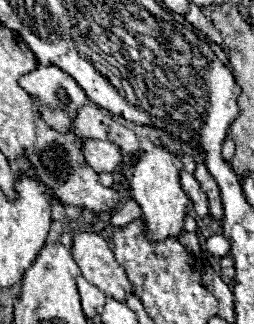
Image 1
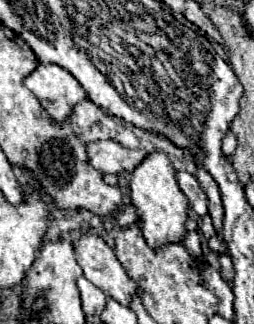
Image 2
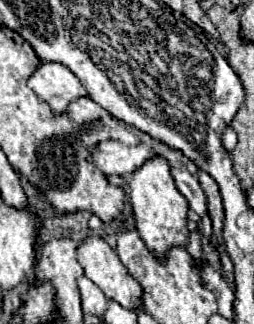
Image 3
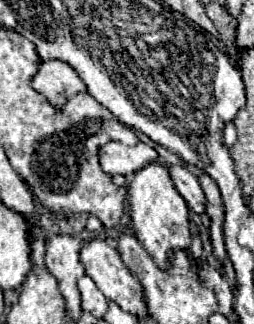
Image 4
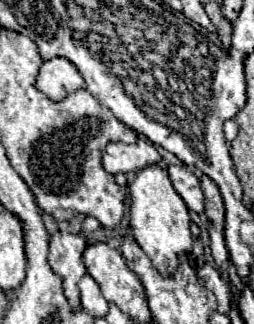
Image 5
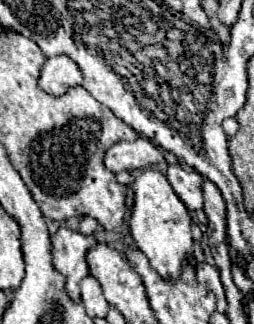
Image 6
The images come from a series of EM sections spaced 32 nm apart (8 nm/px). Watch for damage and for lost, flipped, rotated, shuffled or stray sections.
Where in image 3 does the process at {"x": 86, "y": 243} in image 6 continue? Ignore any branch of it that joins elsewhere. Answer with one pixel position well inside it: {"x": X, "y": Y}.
{"x": 59, "y": 262}

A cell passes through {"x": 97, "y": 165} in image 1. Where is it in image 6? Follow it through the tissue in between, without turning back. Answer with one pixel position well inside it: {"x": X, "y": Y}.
{"x": 125, "y": 156}

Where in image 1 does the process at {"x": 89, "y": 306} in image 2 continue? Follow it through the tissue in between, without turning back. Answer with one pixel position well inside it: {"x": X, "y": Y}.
{"x": 94, "y": 300}

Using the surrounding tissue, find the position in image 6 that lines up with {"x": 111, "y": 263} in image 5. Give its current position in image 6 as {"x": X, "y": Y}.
{"x": 111, "y": 263}

